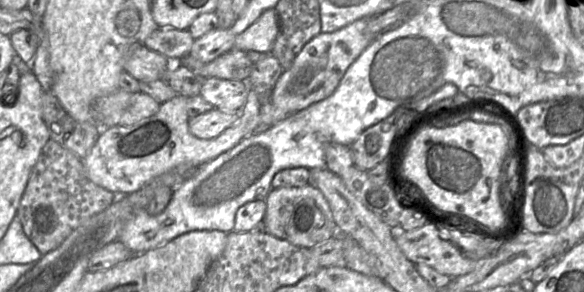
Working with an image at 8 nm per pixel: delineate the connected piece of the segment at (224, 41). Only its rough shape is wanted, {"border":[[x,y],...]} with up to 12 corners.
{"border":[[217,28],[194,40],[188,54],[208,63],[233,49],[236,35]]}

